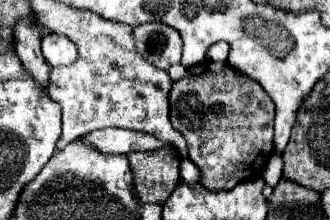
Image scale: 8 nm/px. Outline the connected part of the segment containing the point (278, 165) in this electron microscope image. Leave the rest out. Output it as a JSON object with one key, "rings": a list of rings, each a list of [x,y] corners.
{"rings":[[[273,155],[273,157],[267,161],[265,169],[263,169],[263,179],[265,179],[265,183],[269,183],[271,187],[275,187],[281,177],[283,177],[283,159],[281,159],[281,155]]]}

